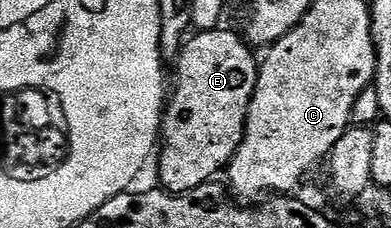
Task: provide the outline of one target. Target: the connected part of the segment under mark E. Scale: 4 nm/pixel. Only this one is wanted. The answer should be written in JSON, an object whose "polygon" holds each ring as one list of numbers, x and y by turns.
{"polygon":[[219,29,217,31,200,31,191,34,185,40,184,46,177,56,178,72,174,75,174,87,172,83,172,94,169,96,168,102,164,107,164,118,162,120,162,129,160,132,160,154,158,159,158,179,163,188,169,191,172,195,189,196,190,192,195,191,197,187,205,187,207,183,215,178,214,175,218,170,229,168,230,160,234,158,234,154,238,152,238,146,242,143,242,137,246,134,246,114,250,108,250,102,254,96,256,89,256,81,258,80,259,60,254,60,255,52,252,50,251,44,247,42,241,34,238,35,234,31,226,31,227,29]]}

